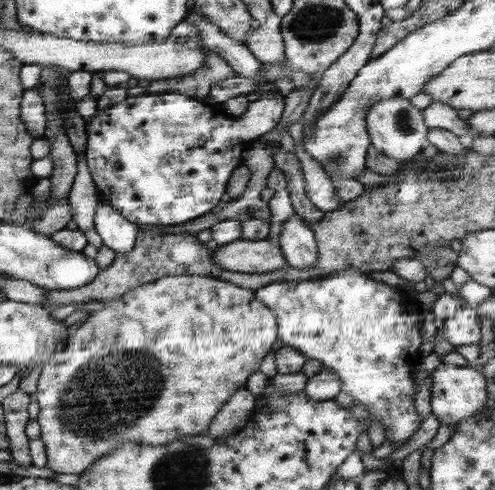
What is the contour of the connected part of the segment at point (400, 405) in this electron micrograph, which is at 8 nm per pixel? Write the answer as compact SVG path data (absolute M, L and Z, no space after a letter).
M354 268L330 273L320 280L270 282L256 288L254 293L256 299L276 313L280 344L294 348L306 359L318 360L325 369L335 372L341 390L352 396L354 405L358 403L368 411L365 422L368 423L374 414L382 422L385 437L392 440L394 449L402 446L420 422L419 414L416 414L415 406L412 406L414 392L410 384L412 366L421 360L418 346L420 322L423 322L423 318L420 310L416 310L416 304L412 304L410 298L402 296L400 310L400 294L394 288L375 282L368 278L366 272Z

